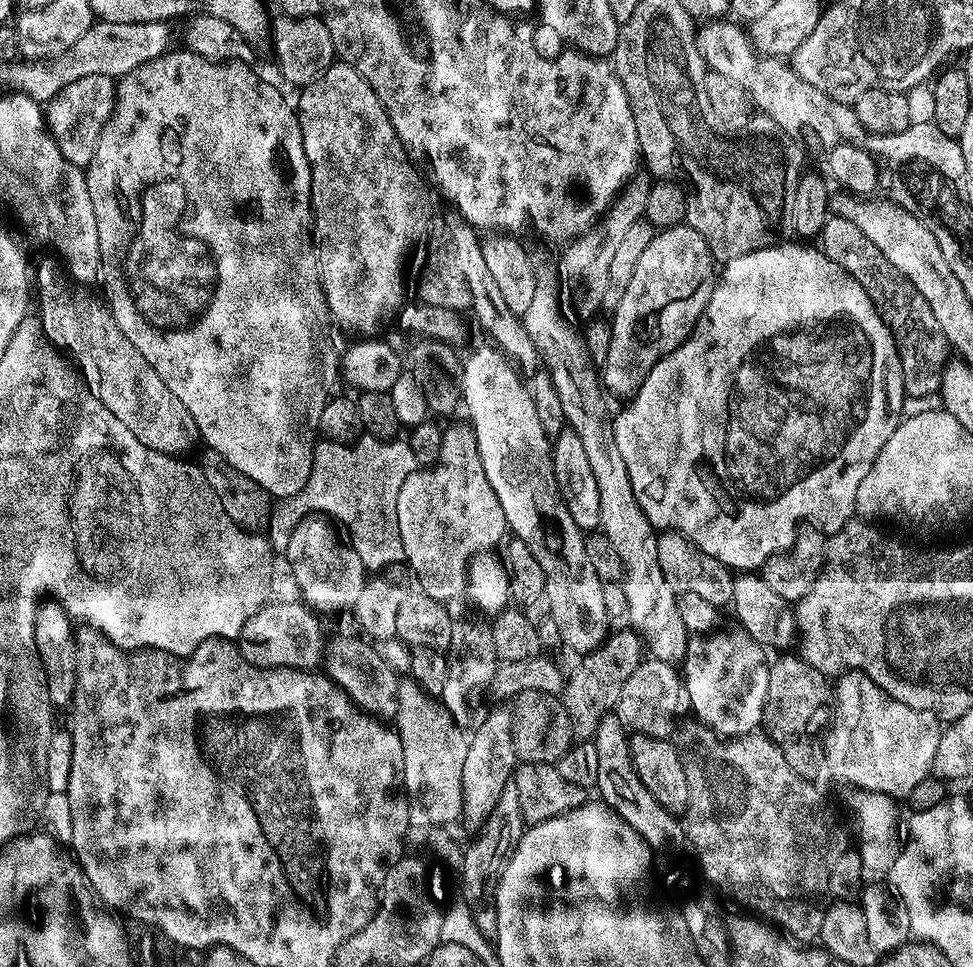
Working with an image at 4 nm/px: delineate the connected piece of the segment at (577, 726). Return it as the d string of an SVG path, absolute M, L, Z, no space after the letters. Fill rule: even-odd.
M625 628L611 633L602 645L590 653L585 653L572 672L569 671L562 691L562 711L571 735L580 738L583 732L595 733L600 718L611 713L616 707L616 699L622 682L630 676L644 659L644 644L635 629Z

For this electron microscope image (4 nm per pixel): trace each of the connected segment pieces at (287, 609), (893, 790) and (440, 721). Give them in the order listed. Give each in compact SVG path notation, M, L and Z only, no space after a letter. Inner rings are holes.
M295 599L268 602L242 626L238 637L240 656L256 668L302 668L312 670L321 663L325 645L320 642L320 624L317 613Z
M848 674L845 680L835 681L834 712L840 715L840 725L836 728L832 768L852 786L904 798L930 774L932 755L942 731L941 721L934 713L892 699L863 674Z
M404 678L399 681L394 697L394 705L396 704L396 724L394 723L394 728L395 731L400 733L400 741L402 742L402 766L400 771L404 794L408 798L408 822L413 829L429 830L452 826L455 820L459 821L461 819L464 811L462 806L462 762L464 761L466 744L463 739L459 740L456 737L456 732L452 729L451 724L453 721L445 715L441 705L437 701L436 705L432 700L435 699L411 679Z

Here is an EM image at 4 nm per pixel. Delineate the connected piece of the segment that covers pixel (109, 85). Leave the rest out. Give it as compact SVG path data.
M89 74L86 78L78 78L76 82L62 86L62 90L58 90L56 96L48 101L48 132L58 144L58 150L62 150L62 158L77 166L87 165L104 124L112 116L116 105L116 85L117 81L106 74Z

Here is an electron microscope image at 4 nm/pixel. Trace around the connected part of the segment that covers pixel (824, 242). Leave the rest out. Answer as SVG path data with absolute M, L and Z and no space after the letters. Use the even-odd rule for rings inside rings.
M838 214L829 215L820 231L818 244L824 255L830 257L866 292L884 319L900 356L905 393L909 397L935 397L940 390L940 376L944 373L946 342L936 327L934 314L930 314L930 306L926 306L926 298L914 290L914 286L901 272L894 270L886 254L882 254L882 250L878 250L878 246L874 246L874 242L870 242L870 238L866 238L866 234L862 234L862 230L850 222L850 218L842 218Z

